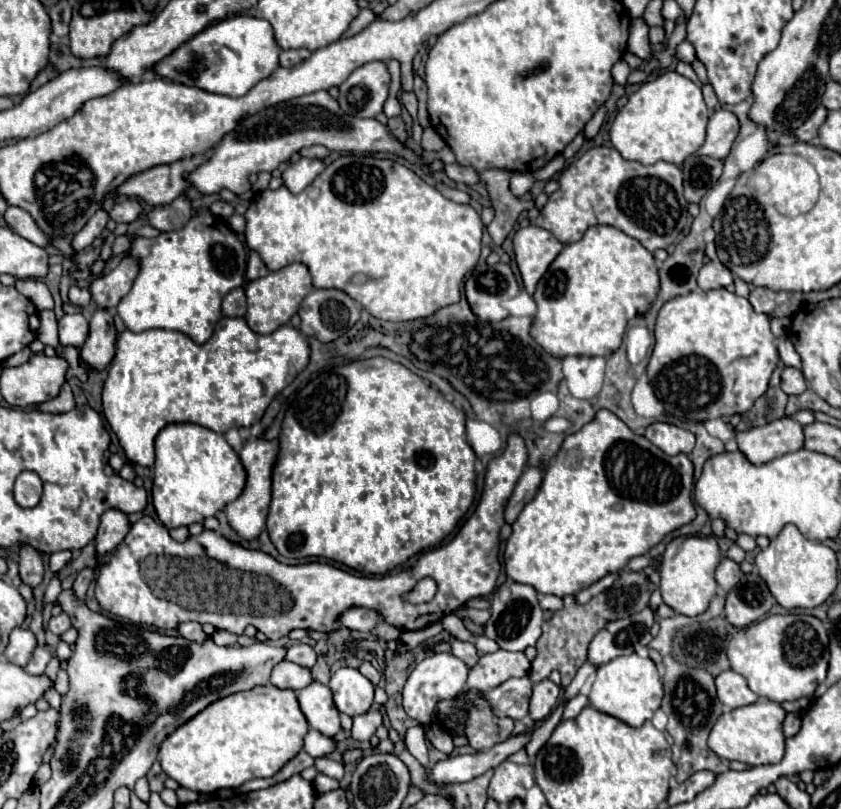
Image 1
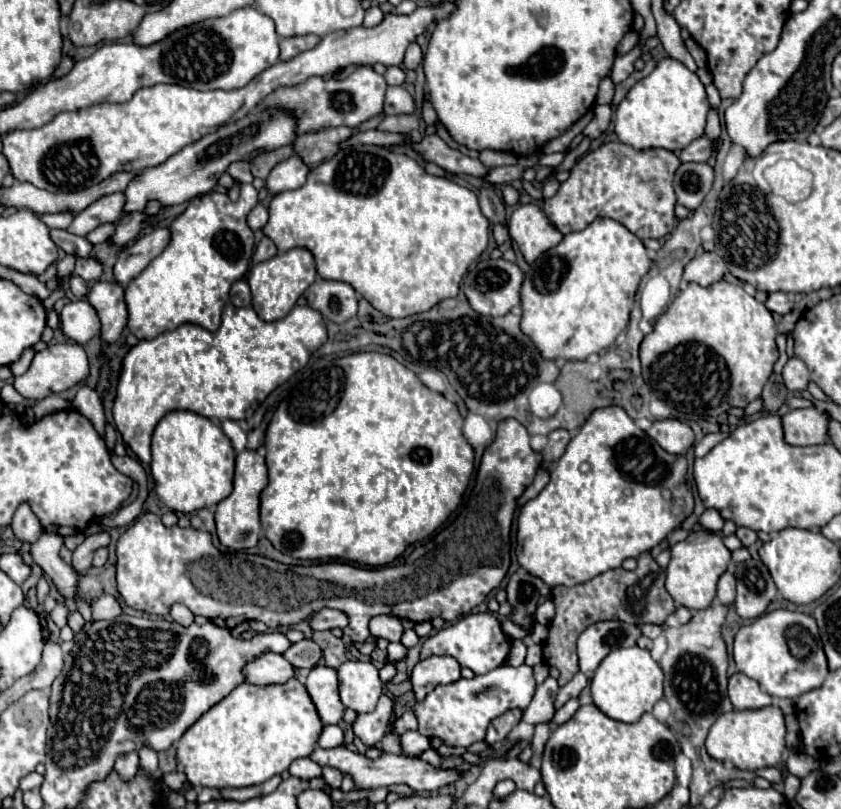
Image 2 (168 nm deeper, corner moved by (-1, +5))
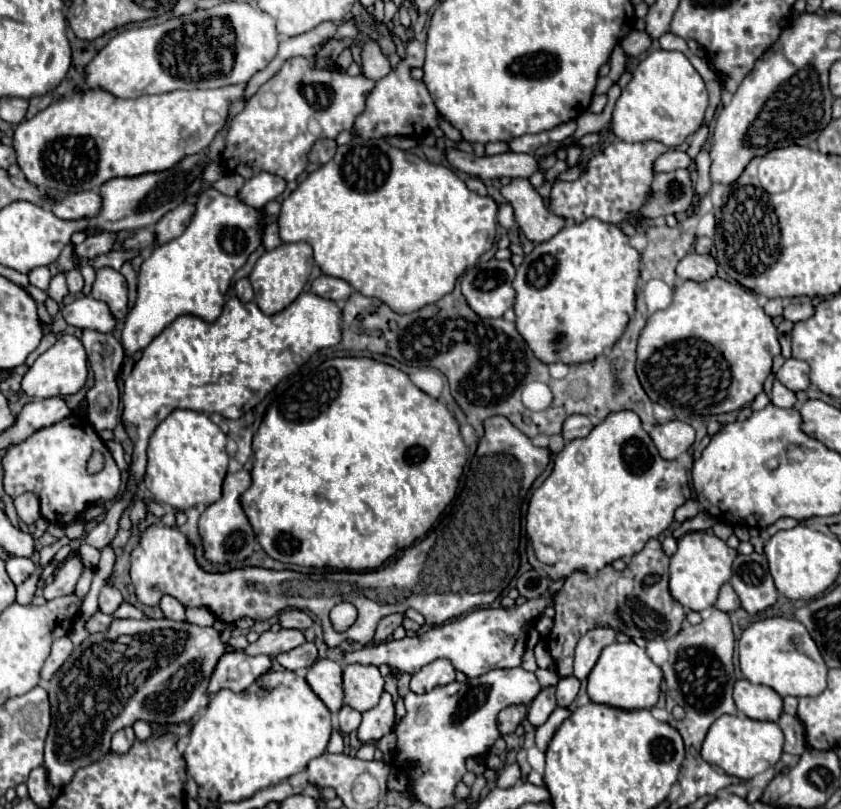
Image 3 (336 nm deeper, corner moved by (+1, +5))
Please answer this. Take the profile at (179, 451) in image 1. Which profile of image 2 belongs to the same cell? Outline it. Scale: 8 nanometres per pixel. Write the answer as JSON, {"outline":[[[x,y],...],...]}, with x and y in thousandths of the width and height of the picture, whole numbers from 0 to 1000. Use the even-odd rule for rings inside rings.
{"outline":[[[229,508],[199,511],[184,528],[180,557],[184,609],[203,632],[229,634],[241,627],[253,627],[272,612],[272,604],[277,604],[279,555],[263,525],[241,513]]]}

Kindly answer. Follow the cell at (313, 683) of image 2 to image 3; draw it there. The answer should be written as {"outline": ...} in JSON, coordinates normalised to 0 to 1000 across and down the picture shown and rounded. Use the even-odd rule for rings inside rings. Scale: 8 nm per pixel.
{"outline":[[[382,815],[372,820],[365,829],[365,844],[372,857],[386,869],[394,881],[401,881],[408,874],[408,852],[405,852],[405,822],[394,815]]]}

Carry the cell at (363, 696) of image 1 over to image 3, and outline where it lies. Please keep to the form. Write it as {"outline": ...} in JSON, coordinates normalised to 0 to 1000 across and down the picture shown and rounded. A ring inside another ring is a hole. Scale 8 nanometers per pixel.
{"outline":[[[410,822],[408,827],[410,869],[424,879],[439,879],[451,869],[455,837],[446,822]]]}

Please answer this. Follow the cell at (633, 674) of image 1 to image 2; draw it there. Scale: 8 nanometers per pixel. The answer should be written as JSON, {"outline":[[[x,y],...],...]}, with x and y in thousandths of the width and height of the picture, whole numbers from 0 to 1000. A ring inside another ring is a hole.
{"outline":[[[757,797],[748,802],[731,802],[710,824],[703,839],[703,862],[705,869],[727,889],[755,894],[788,862],[788,829],[769,802],[762,802]]]}

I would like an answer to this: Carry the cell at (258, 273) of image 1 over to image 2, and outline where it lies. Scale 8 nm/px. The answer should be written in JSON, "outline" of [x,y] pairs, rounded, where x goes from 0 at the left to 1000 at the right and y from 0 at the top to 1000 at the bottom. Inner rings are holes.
{"outline":[[[313,293],[310,300],[306,303],[303,308],[303,315],[301,315],[301,323],[308,325],[308,323],[317,323],[320,318],[327,318],[329,315],[329,305],[327,300],[320,295],[320,293]]]}

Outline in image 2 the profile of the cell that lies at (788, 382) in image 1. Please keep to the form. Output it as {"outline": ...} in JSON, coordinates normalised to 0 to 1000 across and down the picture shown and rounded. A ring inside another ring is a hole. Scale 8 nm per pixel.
{"outline":[[[941,441],[931,454],[931,471],[933,471],[933,478],[938,483],[960,481],[960,476],[962,476],[962,456],[960,456],[960,451],[952,444]]]}

